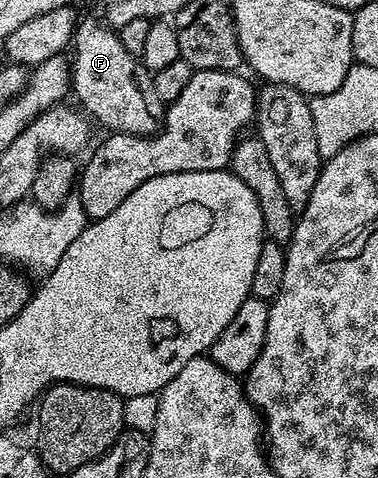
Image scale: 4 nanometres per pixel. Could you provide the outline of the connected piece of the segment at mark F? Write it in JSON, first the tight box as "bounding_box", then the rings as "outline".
{"bounding_box":[71,16,164,135],"outline":[[[85,16],[78,22],[71,44],[71,89],[83,103],[82,108],[106,130],[116,134],[153,135],[164,122],[164,102],[153,91],[152,74],[144,64],[124,49],[120,36],[100,18]]]}

